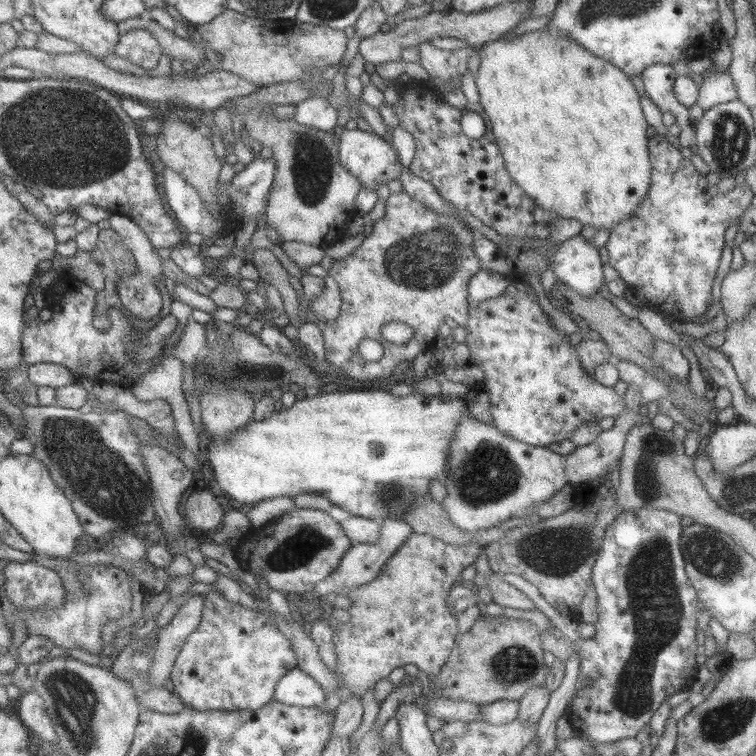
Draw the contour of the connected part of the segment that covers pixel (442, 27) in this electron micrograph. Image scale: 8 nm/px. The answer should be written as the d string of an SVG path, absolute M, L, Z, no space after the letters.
M513 1L477 13L461 13L457 9L445 9L437 6L426 15L400 19L397 21L397 25L388 32L379 31L373 36L363 38L358 46L358 51L363 56L364 62L377 66L383 62L401 61L401 49L416 46L423 41L433 40L433 38L453 37L465 40L470 46L480 46L486 42L500 39L507 30L515 28L523 20L523 16L529 14L531 6L531 1Z

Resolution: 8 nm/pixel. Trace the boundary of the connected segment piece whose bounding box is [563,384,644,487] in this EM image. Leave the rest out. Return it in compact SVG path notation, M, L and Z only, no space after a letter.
M627 384L627 390L622 396L625 404L624 412L612 420L609 429L601 430L593 442L589 442L585 446L576 446L574 449L570 449L568 454L563 455L565 477L567 477L571 486L574 487L585 480L595 479L597 476L603 476L603 474L607 475L607 472L611 472L615 468L615 462L620 460L625 437L629 429L637 423L637 415L644 410L641 402L641 392L639 392L637 386Z

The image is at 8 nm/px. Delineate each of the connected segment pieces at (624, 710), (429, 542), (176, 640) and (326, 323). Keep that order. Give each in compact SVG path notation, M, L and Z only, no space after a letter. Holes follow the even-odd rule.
M641 507L638 509L623 511L619 513L613 522L606 527L605 536L603 537L597 558L592 566L592 583L596 593L597 601L597 622L594 624L594 636L591 639L579 639L577 634L577 618L570 618L569 616L561 616L557 611L551 607L545 599L541 596L540 592L526 580L523 580L516 574L502 574L505 582L513 585L521 593L527 596L533 602L535 609L540 611L551 623L552 627L561 632L561 635L567 639L576 652L579 654L579 671L580 677L588 681L588 686L580 687L580 689L573 693L573 698L567 703L567 710L564 715L567 716L570 726L574 729L574 734L577 737L586 739L591 745L605 745L611 742L618 742L625 738L634 738L639 730L643 730L647 724L650 723L650 718L653 712L659 708L659 704L666 700L671 694L677 692L689 691L693 682L696 682L698 666L695 662L697 652L697 640L695 640L696 614L695 609L699 607L698 599L696 598L695 589L691 586L687 574L684 570L684 560L680 549L681 538L681 515L673 513L673 511L657 509L657 507Z
M411 532L407 541L388 558L377 579L347 591L346 597L352 603L346 611L344 625L333 635L332 642L336 645L338 655L337 671L352 694L363 696L367 690L375 688L381 680L388 678L394 669L407 664L415 665L427 677L439 673L455 647L455 636L458 634L456 618L451 616L451 609L447 608L445 600L450 588L457 583L460 572L463 572L465 566L473 565L482 548L484 544L479 540L463 547L444 543L428 534Z
M204 594L191 596L173 620L160 630L154 652L155 661L150 671L150 684L153 687L167 686L167 682L172 679L175 660L179 658L187 640L199 629L202 622L205 602Z
M405 191L397 192L394 194L390 192L388 198L386 199L384 216L381 217L373 224L373 230L368 237L366 237L360 246L354 250L348 257L343 258L342 260L333 261L332 268L329 270L329 275L337 281L337 284L341 287L342 292L342 300L343 306L341 309L341 313L339 313L339 317L337 320L327 320L319 318L319 315L311 314L311 302L317 298L317 296L321 296L323 292L325 292L325 279L319 278L319 276L313 276L313 274L303 273L303 276L300 280L302 286L302 293L299 295L299 299L301 299L301 316L302 322L312 322L316 324L321 330L324 346L325 346L325 357L329 366L338 367L345 371L346 376L352 377L355 380L373 380L374 378L383 377L391 377L393 380L395 379L393 370L395 370L395 366L399 364L399 362L409 362L409 360L413 360L419 352L423 352L423 350L427 350L430 348L431 350L435 350L435 334L437 334L437 330L439 330L439 324L443 322L443 318L453 319L453 322L457 323L457 326L464 326L467 322L467 317L469 316L468 310L469 306L467 306L467 284L468 280L473 277L473 274L476 274L480 270L480 261L476 258L473 252L473 233L471 232L471 228L469 226L463 225L461 221L457 221L457 219L449 219L447 215L441 215L441 213L435 213L435 211L428 210L419 202L416 202L413 198L411 198ZM385 322L403 322L403 324L407 324L411 330L413 330L413 337L407 341L407 343L403 345L395 345L385 340L383 337L383 326L385 326ZM366 338L372 338L378 340L385 346L385 358L383 360L378 360L376 363L369 362L363 357L361 357L361 353L359 353L359 344L361 344L362 340Z

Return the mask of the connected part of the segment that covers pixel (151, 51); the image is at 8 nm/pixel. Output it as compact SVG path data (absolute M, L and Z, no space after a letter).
M133 28L121 36L115 54L147 68L158 70L164 47L159 40L143 28Z

